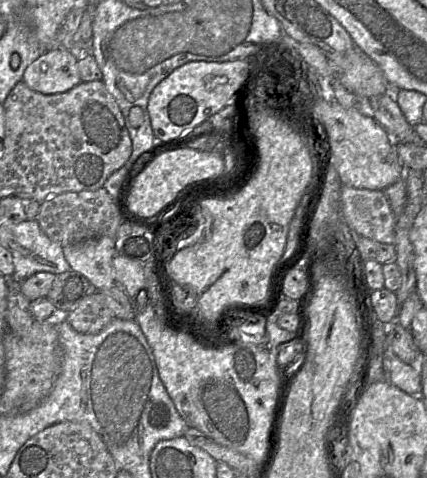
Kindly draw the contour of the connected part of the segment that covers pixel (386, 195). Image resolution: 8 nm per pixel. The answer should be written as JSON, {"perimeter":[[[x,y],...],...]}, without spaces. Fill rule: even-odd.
{"perimeter":[[[404,177],[382,190],[358,189],[344,186],[341,189],[341,214],[353,234],[359,234],[374,241],[394,244],[394,228],[407,201]]]}

